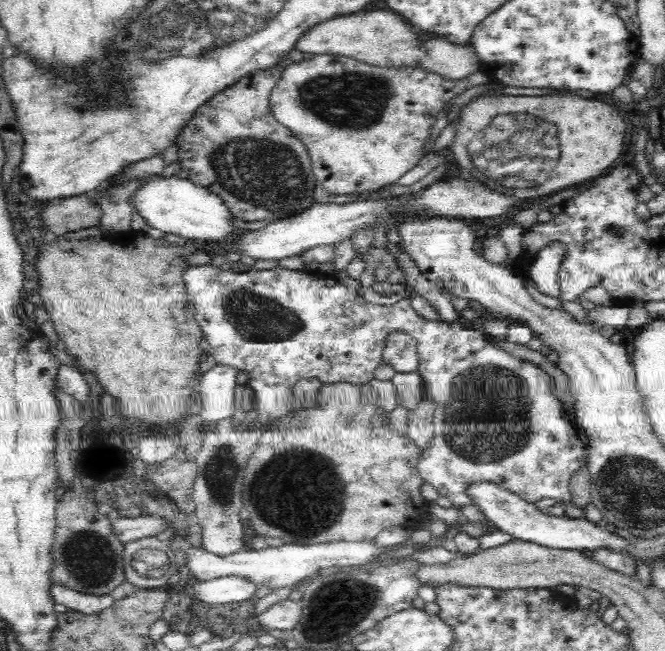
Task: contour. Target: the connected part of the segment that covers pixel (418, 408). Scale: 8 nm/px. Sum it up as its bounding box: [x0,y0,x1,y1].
[408,385,436,454]

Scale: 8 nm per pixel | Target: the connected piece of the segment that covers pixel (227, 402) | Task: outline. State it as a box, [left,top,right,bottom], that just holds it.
[199,364,243,429]

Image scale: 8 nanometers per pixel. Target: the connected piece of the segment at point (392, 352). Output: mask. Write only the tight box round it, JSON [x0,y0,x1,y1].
[382,331,419,372]

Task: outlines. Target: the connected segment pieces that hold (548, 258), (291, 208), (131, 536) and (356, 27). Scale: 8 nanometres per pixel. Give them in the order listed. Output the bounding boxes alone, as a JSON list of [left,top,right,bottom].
[[529,240,568,298],[175,59,315,222],[111,515,170,546],[293,10,426,68]]

